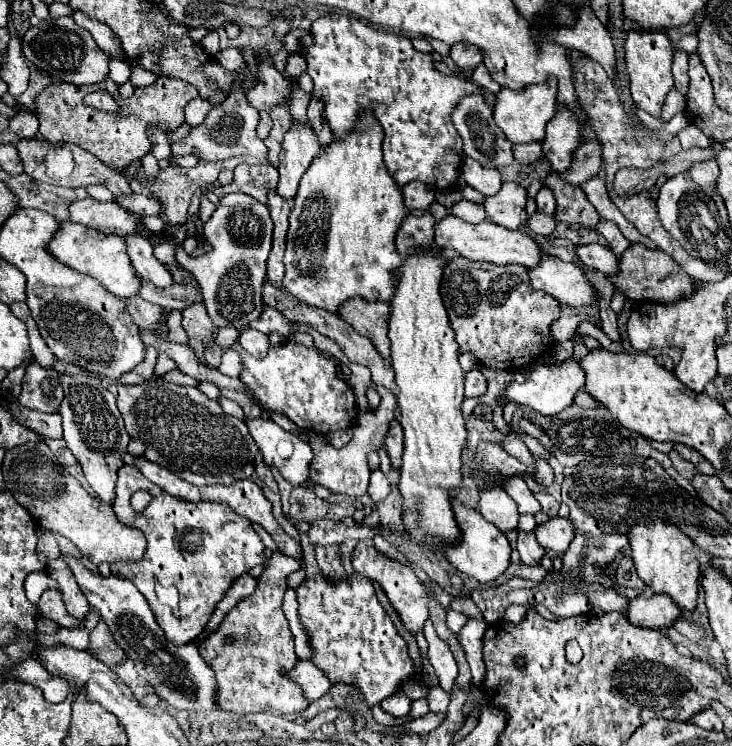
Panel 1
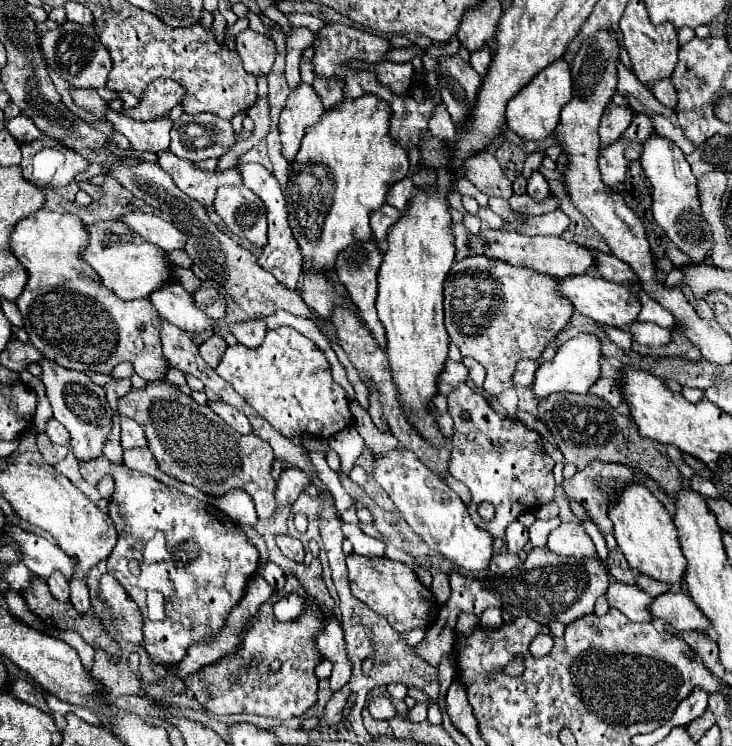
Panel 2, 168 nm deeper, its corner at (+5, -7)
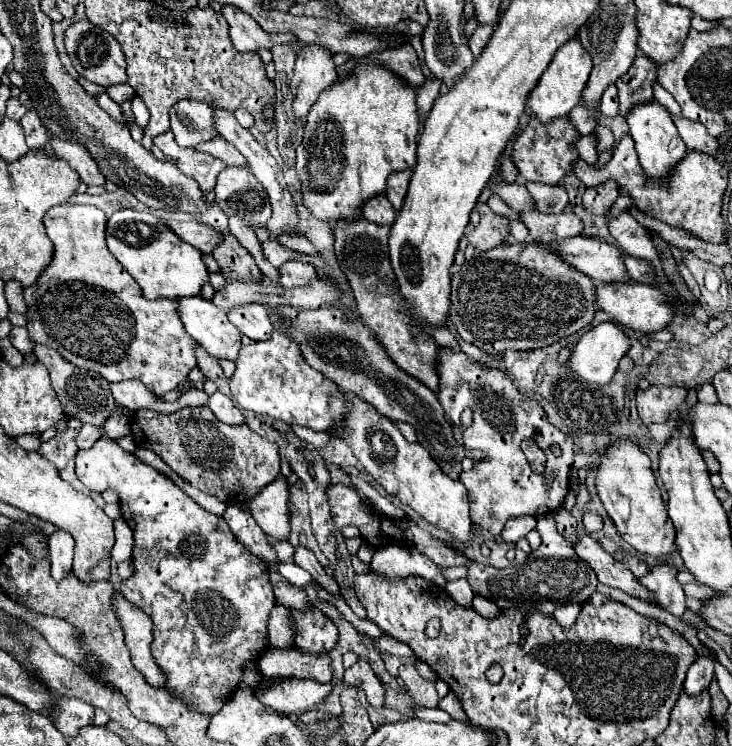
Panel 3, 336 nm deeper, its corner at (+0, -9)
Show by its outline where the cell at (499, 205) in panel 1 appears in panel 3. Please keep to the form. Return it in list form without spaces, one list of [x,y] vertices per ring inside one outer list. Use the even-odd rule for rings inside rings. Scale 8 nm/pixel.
[[[525,182],[525,188],[529,190],[529,194],[533,196],[533,204],[539,212],[545,214],[559,214],[567,208],[569,198],[567,192],[561,184],[555,186],[543,186],[543,184],[533,184],[533,182]]]

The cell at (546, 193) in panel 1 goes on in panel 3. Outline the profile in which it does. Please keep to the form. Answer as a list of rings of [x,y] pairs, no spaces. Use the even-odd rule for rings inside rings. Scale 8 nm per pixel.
[[[531,118],[527,128],[519,134],[515,146],[513,146],[513,160],[519,168],[521,176],[531,182],[539,184],[557,184],[565,174],[571,172],[571,162],[575,162],[579,156],[571,148],[571,144],[579,138],[579,134],[573,130],[573,126],[567,122],[567,118],[559,118],[551,124],[541,124],[537,118]]]

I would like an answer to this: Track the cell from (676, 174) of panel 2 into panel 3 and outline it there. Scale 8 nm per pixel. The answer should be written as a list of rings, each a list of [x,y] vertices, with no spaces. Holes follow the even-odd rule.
[[[651,102],[647,106],[637,106],[635,110],[631,110],[627,114],[627,124],[629,124],[629,132],[635,140],[635,150],[641,162],[641,168],[645,170],[647,176],[663,182],[669,178],[669,174],[673,174],[673,168],[687,156],[687,148],[685,142],[679,138],[679,132],[675,130],[675,124],[667,112],[667,108],[663,108],[657,102]]]

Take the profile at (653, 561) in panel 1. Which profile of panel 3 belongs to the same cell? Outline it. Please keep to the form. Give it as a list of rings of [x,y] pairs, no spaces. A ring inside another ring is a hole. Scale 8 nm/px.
[[[619,440],[605,452],[597,470],[595,486],[597,496],[601,498],[621,538],[631,544],[639,554],[663,560],[673,554],[673,550],[677,550],[675,528],[667,516],[667,506],[651,472],[651,462],[633,442]]]

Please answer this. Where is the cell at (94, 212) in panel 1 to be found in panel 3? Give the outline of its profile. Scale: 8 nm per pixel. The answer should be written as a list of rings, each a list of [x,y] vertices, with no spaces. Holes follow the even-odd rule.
[[[165,222],[165,226],[175,232],[175,236],[183,238],[183,242],[189,242],[191,246],[195,246],[197,250],[201,250],[203,254],[209,254],[215,244],[221,240],[221,234],[217,230],[211,230],[211,226],[199,224],[199,222]]]

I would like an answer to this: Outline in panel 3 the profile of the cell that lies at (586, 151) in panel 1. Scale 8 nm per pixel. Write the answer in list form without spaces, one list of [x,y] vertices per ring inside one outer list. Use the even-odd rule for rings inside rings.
[[[637,54],[629,72],[617,82],[619,88],[619,116],[627,116],[635,106],[649,104],[653,100],[653,82],[657,64],[645,54]]]

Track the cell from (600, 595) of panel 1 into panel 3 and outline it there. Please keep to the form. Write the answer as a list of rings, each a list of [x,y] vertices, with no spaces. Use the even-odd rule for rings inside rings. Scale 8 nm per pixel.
[[[655,566],[645,578],[639,578],[639,584],[653,592],[653,602],[673,616],[683,616],[686,611],[686,598],[683,586],[675,580],[675,568],[671,566]]]

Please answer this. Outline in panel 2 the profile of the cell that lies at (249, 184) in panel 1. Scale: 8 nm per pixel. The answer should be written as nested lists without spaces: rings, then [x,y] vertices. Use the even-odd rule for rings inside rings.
[[[168,148],[158,152],[158,164],[162,168],[166,168],[166,172],[170,172],[170,176],[174,176],[174,182],[178,188],[186,190],[190,196],[200,200],[204,206],[212,204],[214,192],[218,186],[242,182],[242,180],[238,180],[238,172],[234,172],[234,168],[224,170],[224,172],[216,172],[216,170],[206,172],[206,170],[196,168],[192,160],[174,156]]]

